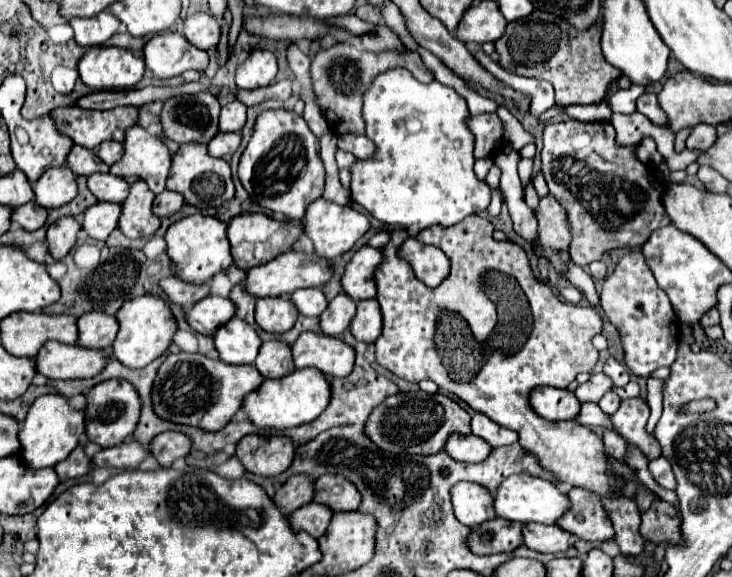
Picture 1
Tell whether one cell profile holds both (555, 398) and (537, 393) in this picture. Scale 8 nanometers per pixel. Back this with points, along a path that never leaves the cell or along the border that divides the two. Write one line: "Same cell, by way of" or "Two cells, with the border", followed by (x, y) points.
Same cell, by way of (545, 399)

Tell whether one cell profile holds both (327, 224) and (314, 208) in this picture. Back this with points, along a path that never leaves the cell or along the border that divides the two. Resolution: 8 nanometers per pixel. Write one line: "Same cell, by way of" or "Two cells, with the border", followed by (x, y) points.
Same cell, by way of (319, 225)

